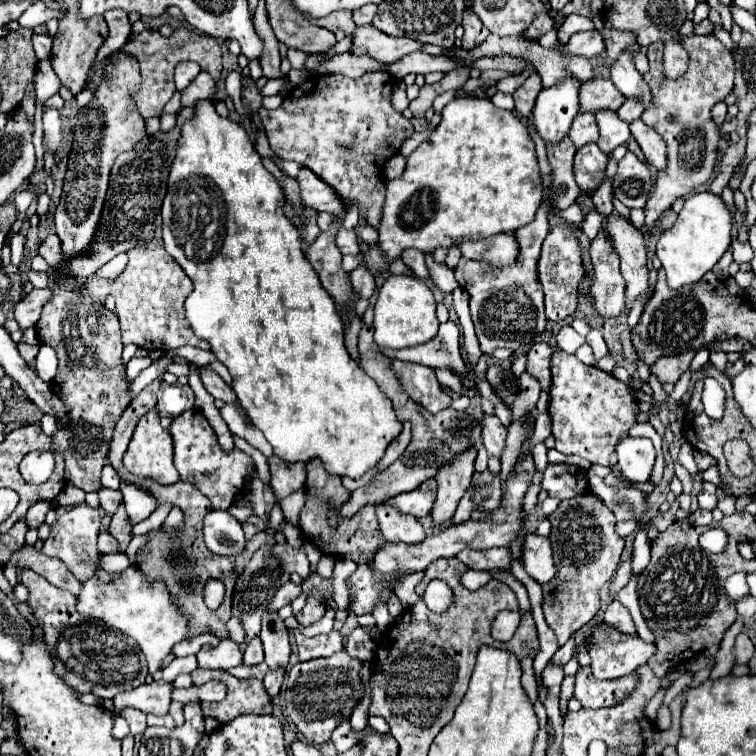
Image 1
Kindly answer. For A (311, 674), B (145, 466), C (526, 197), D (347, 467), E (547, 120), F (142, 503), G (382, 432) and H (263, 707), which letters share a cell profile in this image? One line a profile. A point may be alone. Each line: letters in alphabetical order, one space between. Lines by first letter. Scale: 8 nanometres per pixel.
A
B
C
D G
E
F
H

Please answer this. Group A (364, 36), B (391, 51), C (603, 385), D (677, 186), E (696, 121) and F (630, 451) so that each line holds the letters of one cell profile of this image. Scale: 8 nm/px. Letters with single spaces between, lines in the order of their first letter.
A B
C
D E
F

